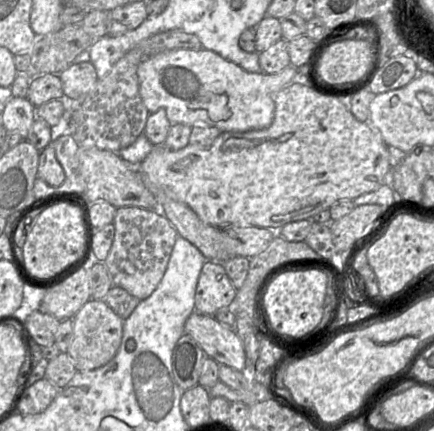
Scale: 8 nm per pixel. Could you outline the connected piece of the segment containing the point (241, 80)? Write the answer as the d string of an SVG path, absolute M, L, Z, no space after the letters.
M204 48L160 52L137 68L139 94L149 113L165 109L172 126L208 124L221 132L268 128L274 119L275 95L293 81L296 73L291 65L276 74L250 73Z

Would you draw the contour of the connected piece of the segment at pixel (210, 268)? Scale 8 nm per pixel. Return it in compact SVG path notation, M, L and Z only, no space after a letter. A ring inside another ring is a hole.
M207 260L202 267L199 275L198 284L195 294L195 311L208 316L215 316L216 312L223 307L233 307L233 301L236 296L236 289L232 285L224 266L221 264L226 261L211 261Z

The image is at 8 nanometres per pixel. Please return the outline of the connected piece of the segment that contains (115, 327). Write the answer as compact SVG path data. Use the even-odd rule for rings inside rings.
M90 299L72 318L73 334L67 349L77 371L94 370L107 364L117 353L123 335L124 320L103 300Z

